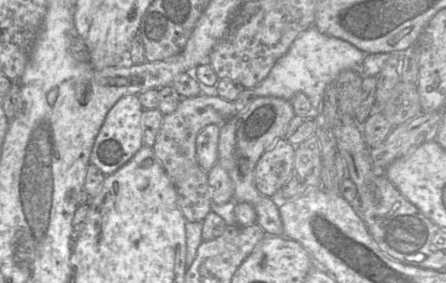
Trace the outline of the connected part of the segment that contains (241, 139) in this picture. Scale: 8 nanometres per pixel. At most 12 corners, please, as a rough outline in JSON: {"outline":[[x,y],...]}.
{"outline":[[256,97],[219,125],[218,163],[233,201],[254,207],[266,235],[283,235],[277,198],[257,191],[263,153],[285,138],[290,101]]}

